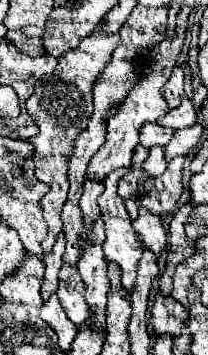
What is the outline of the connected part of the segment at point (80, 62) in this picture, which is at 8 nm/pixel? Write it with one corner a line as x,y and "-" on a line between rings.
101,20
97,30
93,30
93,34
89,34
83,42
79,42
79,46
67,50
67,54
61,54
57,58
57,68
49,76
39,78
33,94
27,100
27,112
33,118
33,122
39,126
39,134
29,138
29,142
35,146
35,154
33,154
35,178
49,186
47,196
41,198
43,218
47,220
49,226
49,234
43,242
43,252
51,250
53,242
57,240
57,234
61,232
61,208
69,191
68,165
71,150
75,138
87,128
87,122
93,114
91,86
99,76
99,72
109,62
111,52
119,44
119,36
107,34
103,26
105,22

